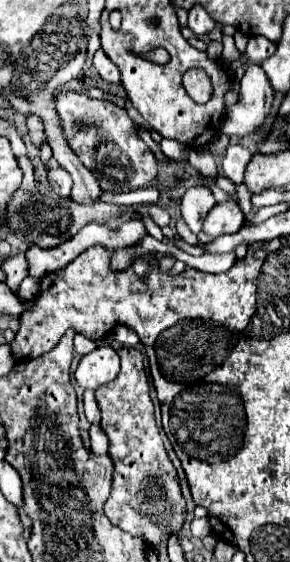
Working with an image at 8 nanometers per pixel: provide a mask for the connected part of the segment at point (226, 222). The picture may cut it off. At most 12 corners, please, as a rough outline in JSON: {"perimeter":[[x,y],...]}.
{"perimeter":[[219,202],[205,218],[209,238],[239,232],[245,224],[239,204]]}

